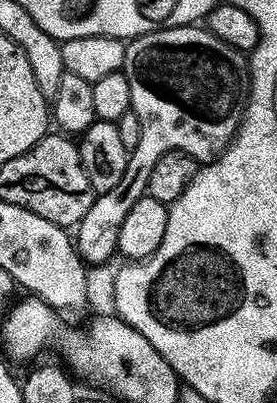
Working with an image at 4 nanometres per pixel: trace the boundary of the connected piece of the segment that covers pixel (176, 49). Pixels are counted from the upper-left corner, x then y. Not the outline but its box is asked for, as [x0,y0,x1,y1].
[76,24,250,264]

